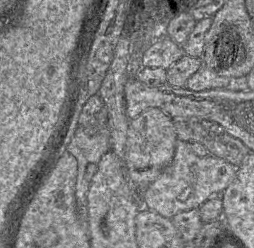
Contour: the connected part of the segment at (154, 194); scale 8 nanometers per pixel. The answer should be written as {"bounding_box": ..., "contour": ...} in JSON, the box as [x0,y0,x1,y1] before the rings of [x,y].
{"bounding_box":[142,139,238,219],"contour":[[[177,139],[171,163],[142,191],[144,206],[172,219],[179,212],[199,208],[212,196],[221,195],[235,178],[238,168],[212,154],[199,157],[188,147],[188,142]]]}

